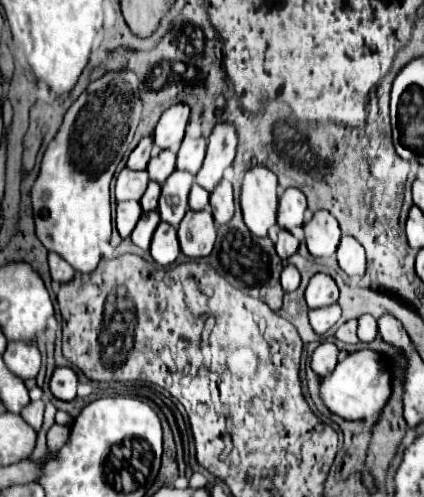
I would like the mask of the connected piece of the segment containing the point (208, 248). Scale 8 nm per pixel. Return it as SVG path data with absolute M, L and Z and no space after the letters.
M210 208L202 212L188 210L178 228L180 248L188 258L204 258L212 252L216 240L216 228Z

